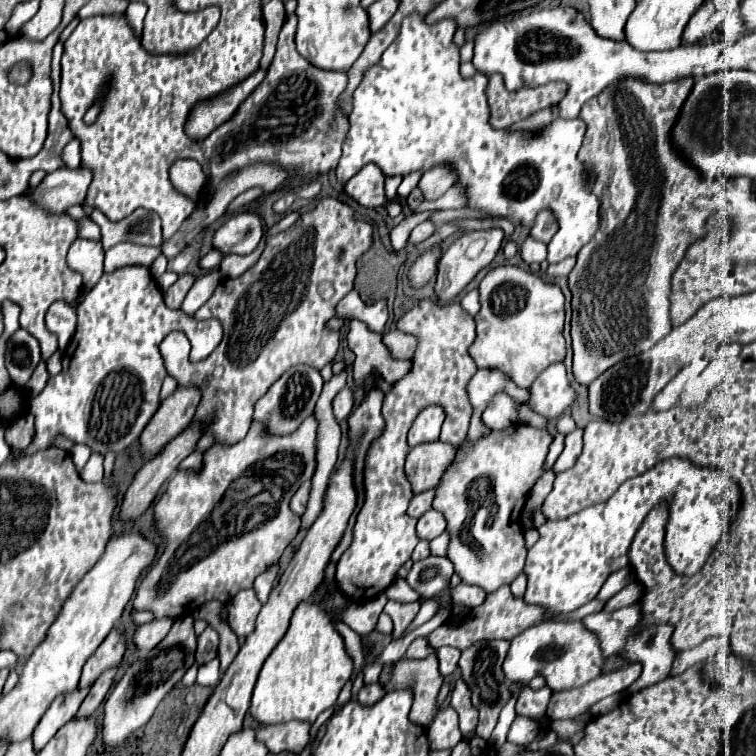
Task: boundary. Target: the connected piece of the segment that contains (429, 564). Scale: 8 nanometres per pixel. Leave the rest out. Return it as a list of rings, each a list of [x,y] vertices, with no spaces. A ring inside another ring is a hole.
[[[427,557],[417,561],[407,575],[407,583],[415,589],[421,597],[433,597],[449,585],[453,575],[453,563],[445,557]]]

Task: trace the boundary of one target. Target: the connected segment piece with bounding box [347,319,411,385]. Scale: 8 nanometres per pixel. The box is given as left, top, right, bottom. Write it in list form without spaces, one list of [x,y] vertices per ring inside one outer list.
[[[351,321],[347,342],[349,349],[355,353],[353,377],[357,383],[363,383],[367,375],[377,373],[389,385],[393,385],[411,371],[411,361],[393,359],[383,341],[379,341],[377,333],[369,331],[367,325],[361,321]]]

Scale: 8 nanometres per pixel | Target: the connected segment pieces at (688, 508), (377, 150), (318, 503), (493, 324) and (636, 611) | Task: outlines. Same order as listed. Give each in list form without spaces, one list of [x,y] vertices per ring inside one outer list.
[[[675,457],[625,481],[605,503],[587,507],[561,521],[545,521],[539,527],[539,541],[529,549],[525,563],[529,579],[525,603],[543,607],[545,617],[555,617],[573,613],[595,599],[607,577],[629,565],[629,547],[635,533],[651,507],[665,499],[673,507],[664,539],[667,560],[673,560],[673,569],[679,575],[697,573],[725,533],[729,515],[739,507],[739,485],[723,471],[695,467]]]
[[[411,13],[411,15],[407,15],[403,19],[399,35],[395,37],[395,41],[385,49],[385,53],[381,55],[379,63],[367,71],[367,75],[363,77],[361,85],[353,93],[353,111],[349,115],[349,131],[347,131],[345,141],[343,141],[343,155],[341,155],[339,165],[335,169],[337,181],[341,185],[345,185],[367,163],[375,163],[383,171],[383,175],[407,175],[407,171],[427,171],[427,169],[431,169],[437,163],[447,163],[447,165],[455,167],[455,171],[459,173],[457,183],[465,185],[465,189],[467,189],[467,207],[477,207],[477,209],[489,213],[491,217],[505,217],[513,225],[523,225],[523,227],[531,227],[535,217],[537,217],[537,213],[541,209],[553,209],[553,213],[555,213],[555,217],[559,221],[559,231],[553,235],[553,239],[547,245],[547,261],[549,263],[559,263],[565,257],[577,255],[579,249],[591,241],[591,237],[595,235],[595,231],[599,227],[599,203],[597,203],[595,195],[591,195],[591,179],[589,179],[589,175],[585,173],[583,165],[577,159],[577,153],[582,145],[586,131],[585,123],[579,118],[567,119],[567,121],[565,119],[555,119],[539,135],[523,135],[523,131],[511,133],[507,129],[505,131],[495,131],[493,127],[489,127],[489,123],[487,123],[487,119],[489,119],[489,105],[487,105],[487,95],[485,95],[485,87],[487,87],[489,79],[487,79],[487,75],[481,75],[481,73],[475,73],[469,79],[461,77],[461,73],[459,73],[459,47],[453,43],[455,29],[457,29],[455,19],[441,19],[441,21],[433,23],[433,25],[425,23],[425,17],[417,15],[417,13]]]
[[[343,371],[341,375],[331,377],[329,383],[323,385],[323,393],[319,397],[319,403],[315,407],[315,417],[319,421],[319,431],[317,431],[317,469],[313,475],[313,489],[311,489],[311,499],[307,505],[305,515],[301,517],[301,529],[307,529],[313,525],[313,521],[319,517],[321,507],[323,507],[323,495],[327,489],[329,475],[333,473],[333,467],[337,463],[337,449],[341,441],[341,429],[339,423],[333,419],[331,411],[331,401],[345,387],[345,377],[347,373]]]
[[[497,267],[489,271],[487,277],[481,281],[479,293],[481,293],[481,311],[475,315],[477,339],[469,349],[469,355],[475,359],[479,369],[497,369],[507,377],[511,375],[517,387],[529,389],[541,371],[565,359],[565,339],[563,339],[565,297],[557,285],[545,283],[537,275],[523,271],[519,267]]]
[[[639,603],[629,605],[629,607],[621,607],[617,611],[601,611],[595,615],[589,615],[583,619],[583,623],[587,625],[587,629],[595,631],[599,635],[601,647],[603,647],[603,655],[621,655],[627,661],[639,661],[643,665],[643,673],[641,677],[629,687],[629,693],[637,693],[643,687],[651,687],[663,679],[669,677],[671,671],[671,663],[675,659],[675,649],[671,645],[671,633],[673,627],[663,623],[663,625],[643,625],[643,609],[639,607]]]

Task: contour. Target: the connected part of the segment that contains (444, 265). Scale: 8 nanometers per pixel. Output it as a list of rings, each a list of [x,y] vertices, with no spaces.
[[[499,227],[487,229],[487,231],[467,231],[459,239],[451,243],[451,247],[445,251],[445,255],[439,261],[439,271],[437,271],[437,283],[435,283],[435,295],[447,303],[451,301],[459,291],[465,289],[465,285],[483,269],[487,267],[493,257],[497,255],[499,247],[503,243],[503,231]]]

